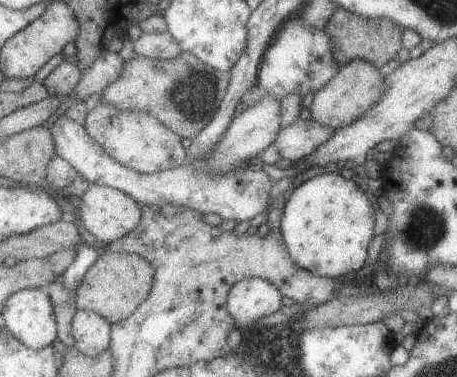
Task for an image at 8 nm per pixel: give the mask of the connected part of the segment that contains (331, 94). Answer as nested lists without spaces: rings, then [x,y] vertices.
[[[362,59],[341,64],[337,75],[313,96],[308,107],[309,120],[331,129],[339,129],[367,114],[369,108],[375,106],[384,94],[384,77],[378,69],[371,62]]]

